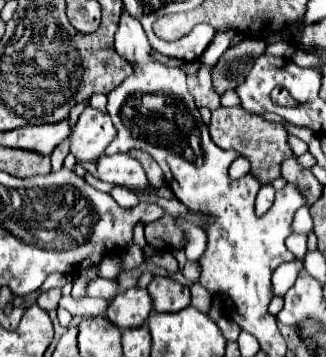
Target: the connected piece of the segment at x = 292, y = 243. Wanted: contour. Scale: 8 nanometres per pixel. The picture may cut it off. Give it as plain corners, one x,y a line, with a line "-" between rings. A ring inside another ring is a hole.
292,233
285,241
287,248
296,258
303,258
307,252
307,235
301,236

